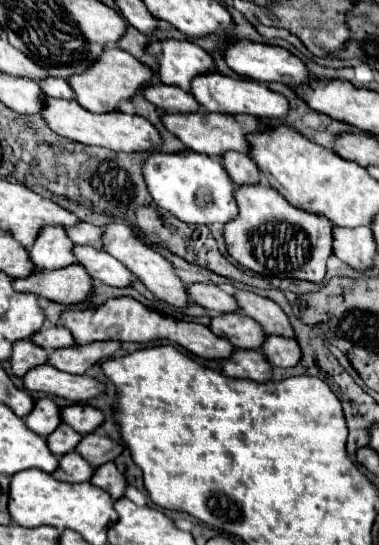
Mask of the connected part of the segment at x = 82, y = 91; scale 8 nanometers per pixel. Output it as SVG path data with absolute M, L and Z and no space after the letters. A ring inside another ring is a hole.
M110 47L106 51L100 53L100 57L80 75L72 75L68 79L74 95L76 95L76 101L92 111L92 113L106 113L106 111L112 111L112 109L118 109L118 103L122 99L132 99L136 95L136 91L140 87L144 87L152 77L152 71L142 65L138 59L134 59L130 53L118 49L118 47Z

